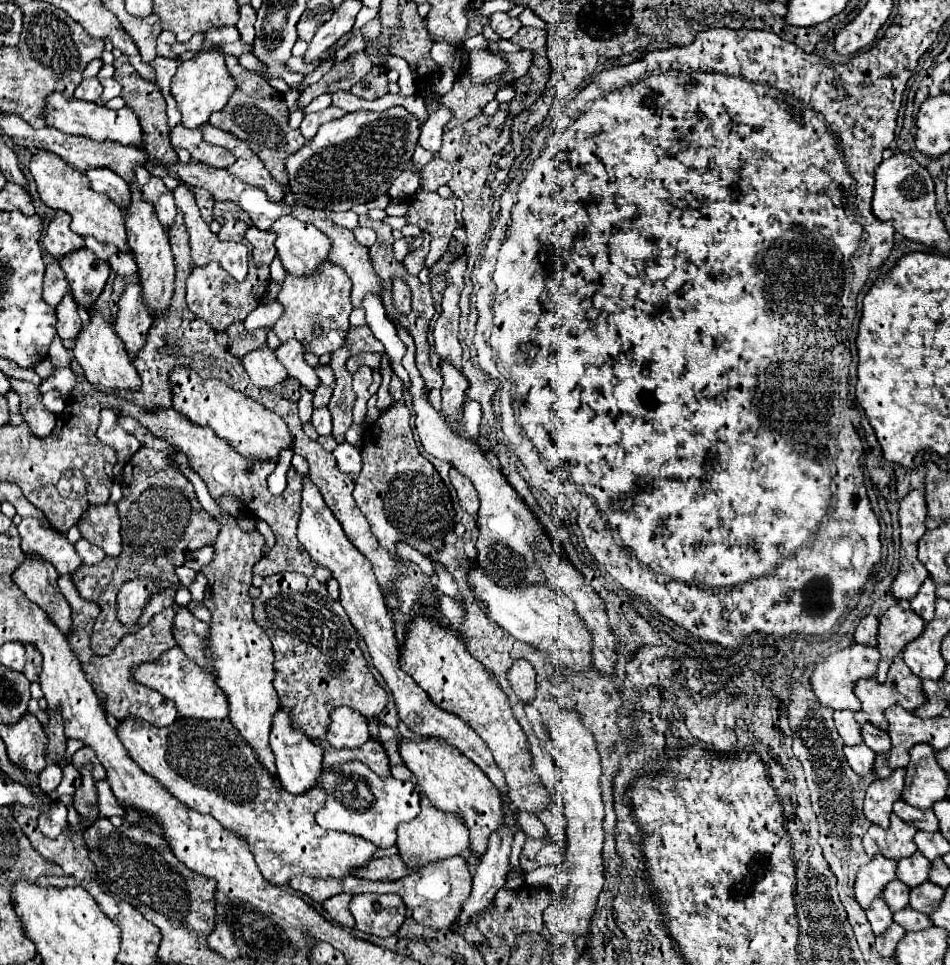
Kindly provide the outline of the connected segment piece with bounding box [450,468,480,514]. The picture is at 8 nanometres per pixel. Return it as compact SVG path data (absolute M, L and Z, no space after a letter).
M456 468L450 470L450 482L452 482L452 486L454 486L456 492L458 492L458 498L460 498L462 508L464 508L466 512L470 512L470 514L476 514L480 502L478 502L478 492L476 492L476 488L472 486L472 482L470 482L468 478L462 478L462 474L460 474Z

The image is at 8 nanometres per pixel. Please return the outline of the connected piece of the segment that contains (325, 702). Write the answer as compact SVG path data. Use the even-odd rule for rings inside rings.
M280 572L266 576L262 584L262 596L254 600L254 620L268 634L276 656L276 690L280 696L282 710L290 712L290 724L308 738L322 738L332 722L330 714L340 706L350 706L360 712L366 720L378 718L388 704L388 694L378 686L372 672L368 670L364 652L358 646L356 630L348 620L338 600L332 600L316 578L306 578L298 572ZM340 646L340 662L332 662L336 648Z

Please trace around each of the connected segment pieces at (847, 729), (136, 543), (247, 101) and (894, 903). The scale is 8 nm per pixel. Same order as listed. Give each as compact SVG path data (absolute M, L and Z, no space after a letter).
M842 710L842 712L834 712L834 724L838 728L838 734L842 736L846 746L856 746L862 744L862 734L860 734L860 726L854 720L854 712L850 710Z
M120 416L120 426L130 432L138 442L140 450L130 458L122 472L122 492L124 498L116 504L122 520L122 554L116 558L104 558L94 566L80 566L72 574L72 582L82 598L92 600L100 606L100 616L96 618L92 630L92 652L98 656L110 654L118 642L134 628L126 628L116 618L116 594L122 582L138 578L138 576L156 576L162 580L164 608L174 604L174 596L180 586L180 578L176 576L176 568L184 564L188 550L198 550L206 544L212 544L220 534L220 524L200 506L192 482L180 472L176 464L172 464L172 454L178 450L166 442L156 438L146 426L142 426L136 418Z
M226 54L226 66L236 80L236 92L230 96L228 104L220 112L210 116L208 122L220 130L232 132L234 136L238 136L244 142L248 142L248 146L260 156L260 160L264 162L264 166L268 168L272 178L276 178L288 190L290 180L286 174L286 158L292 156L294 152L298 152L306 144L306 138L302 136L300 130L294 130L288 126L288 106L278 90L274 90L258 74L240 66L238 58L232 54Z
M890 882L890 886L886 886L886 890L882 892L886 904L890 906L892 912L898 912L898 910L904 910L908 908L908 900L910 900L910 888L904 884L904 882Z

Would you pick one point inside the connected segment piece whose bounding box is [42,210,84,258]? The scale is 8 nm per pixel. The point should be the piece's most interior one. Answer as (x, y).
(59, 240)

